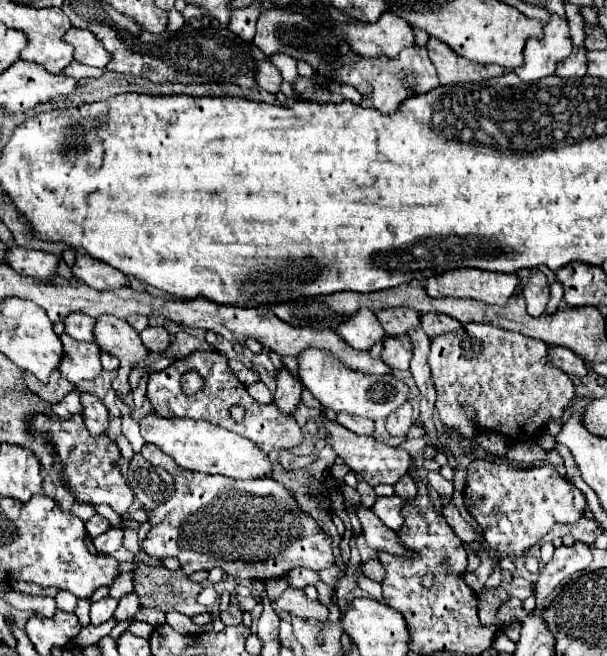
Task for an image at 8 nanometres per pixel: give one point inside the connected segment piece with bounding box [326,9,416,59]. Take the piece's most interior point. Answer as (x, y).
(389, 35)

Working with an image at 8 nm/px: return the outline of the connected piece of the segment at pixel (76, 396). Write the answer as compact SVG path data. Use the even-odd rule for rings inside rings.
M68 393L68 397L64 397L58 405L52 405L52 413L54 415L60 415L64 419L68 417L74 417L74 415L82 415L84 409L82 409L82 403L80 403L80 393Z

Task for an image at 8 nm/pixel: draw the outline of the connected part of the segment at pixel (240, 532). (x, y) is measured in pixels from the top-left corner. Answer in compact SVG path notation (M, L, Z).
M146 443L140 455L152 465L164 467L176 481L174 497L148 515L152 527L142 549L150 557L176 557L186 575L220 567L236 579L252 581L280 579L296 567L322 571L334 565L332 537L298 507L296 497L282 483L272 479L234 481L186 471L152 443Z

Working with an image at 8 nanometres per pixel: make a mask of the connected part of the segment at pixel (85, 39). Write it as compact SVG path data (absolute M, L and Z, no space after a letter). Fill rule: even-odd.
M72 27L70 33L66 33L66 41L74 45L74 59L84 65L106 69L106 65L112 59L112 55L104 49L104 45L90 31Z

